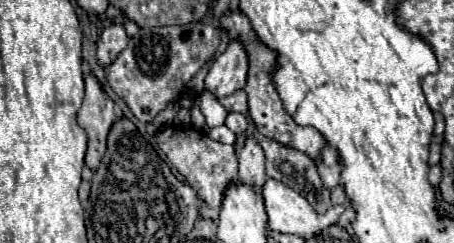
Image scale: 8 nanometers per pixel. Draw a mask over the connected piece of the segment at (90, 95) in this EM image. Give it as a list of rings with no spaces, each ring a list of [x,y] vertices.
[[[87,76],[85,80],[85,98],[79,110],[79,124],[85,128],[89,136],[89,148],[85,154],[85,164],[91,170],[97,170],[105,150],[107,150],[107,136],[111,126],[117,122],[115,118],[115,104],[103,92],[101,84],[95,76]]]

